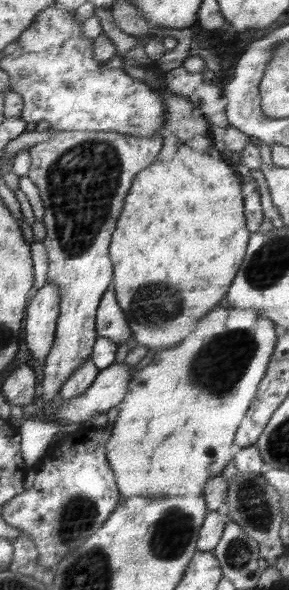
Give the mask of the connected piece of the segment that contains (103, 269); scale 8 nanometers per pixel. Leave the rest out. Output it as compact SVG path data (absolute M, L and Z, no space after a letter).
M164 129L158 135L148 138L111 131L64 131L58 133L52 141L30 148L33 158L29 176L40 187L47 208L44 222L49 228L49 234L44 244L51 260L50 283L57 284L63 292L63 311L59 318L57 339L44 370L41 397L46 402L46 407L54 405L76 371L93 358L100 337L97 324L99 308L115 280L115 264L111 253L112 234L116 233L136 176L158 161L165 138Z

